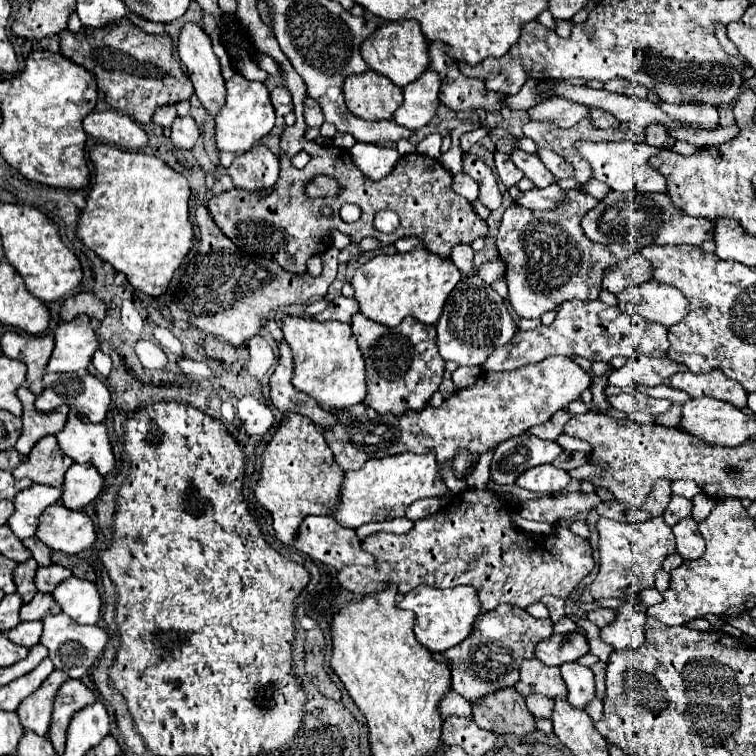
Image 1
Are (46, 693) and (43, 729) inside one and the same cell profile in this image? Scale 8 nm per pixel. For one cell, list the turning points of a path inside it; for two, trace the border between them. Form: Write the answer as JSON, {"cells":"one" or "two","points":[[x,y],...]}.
{"cells":"one","points":[[45,711]]}

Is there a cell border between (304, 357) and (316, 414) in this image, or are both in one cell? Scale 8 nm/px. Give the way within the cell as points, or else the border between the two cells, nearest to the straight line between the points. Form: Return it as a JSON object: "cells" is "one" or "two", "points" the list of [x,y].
{"cells":"two","points":[[284,342],[289,344],[294,359],[292,382],[295,389],[306,393],[309,397],[313,397],[325,411],[335,413]]}

